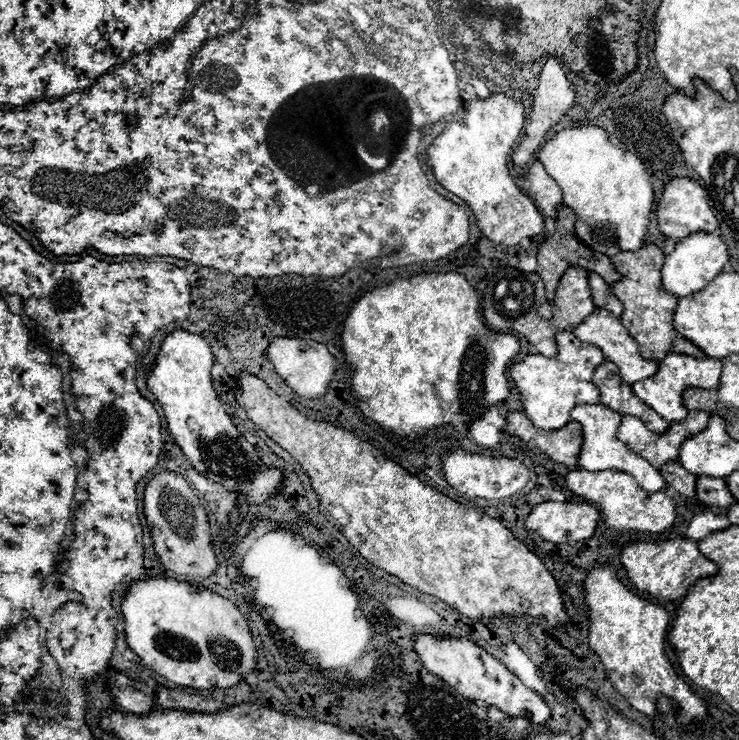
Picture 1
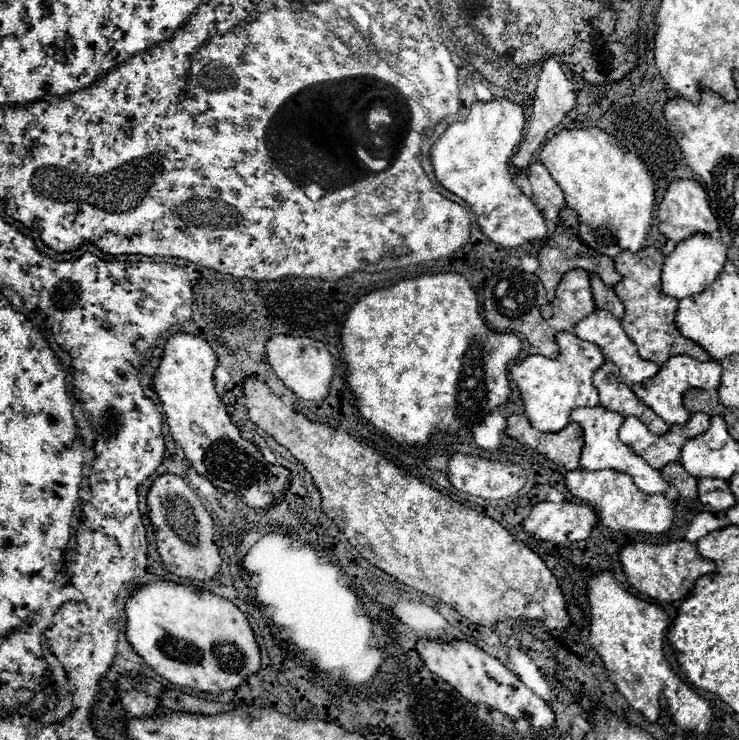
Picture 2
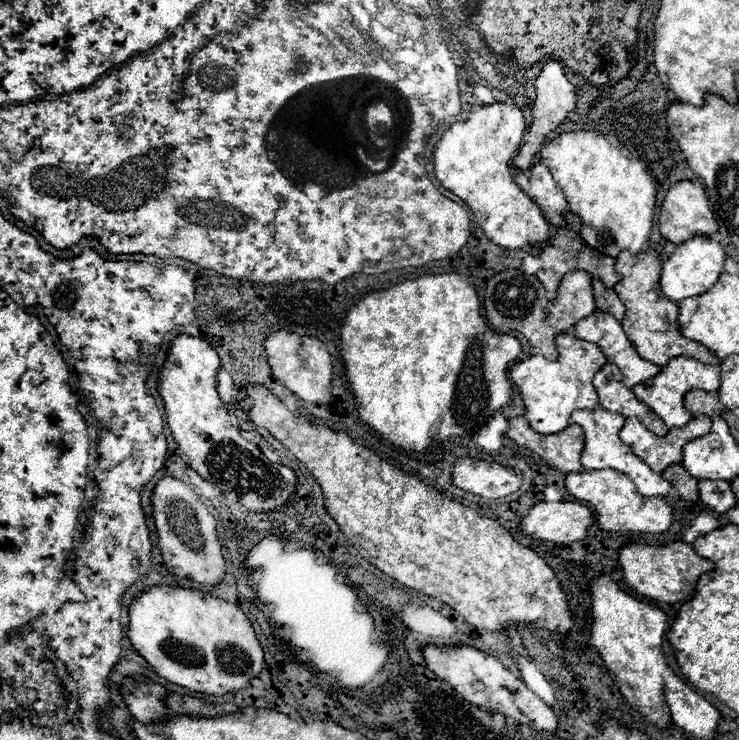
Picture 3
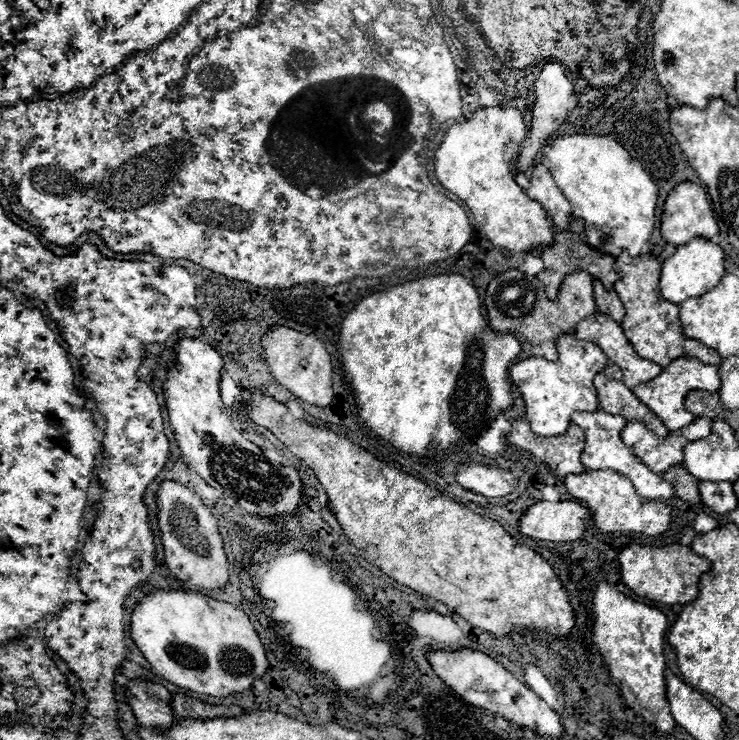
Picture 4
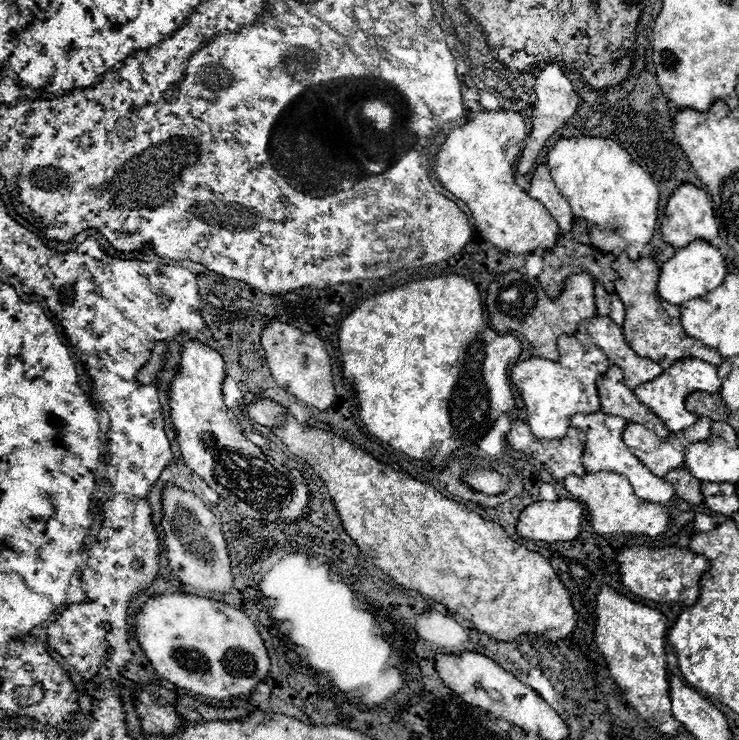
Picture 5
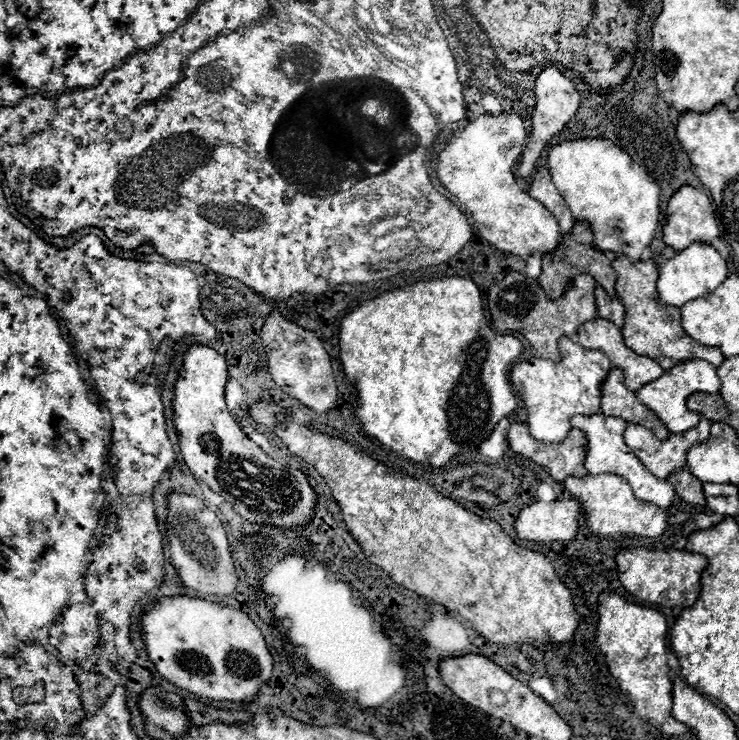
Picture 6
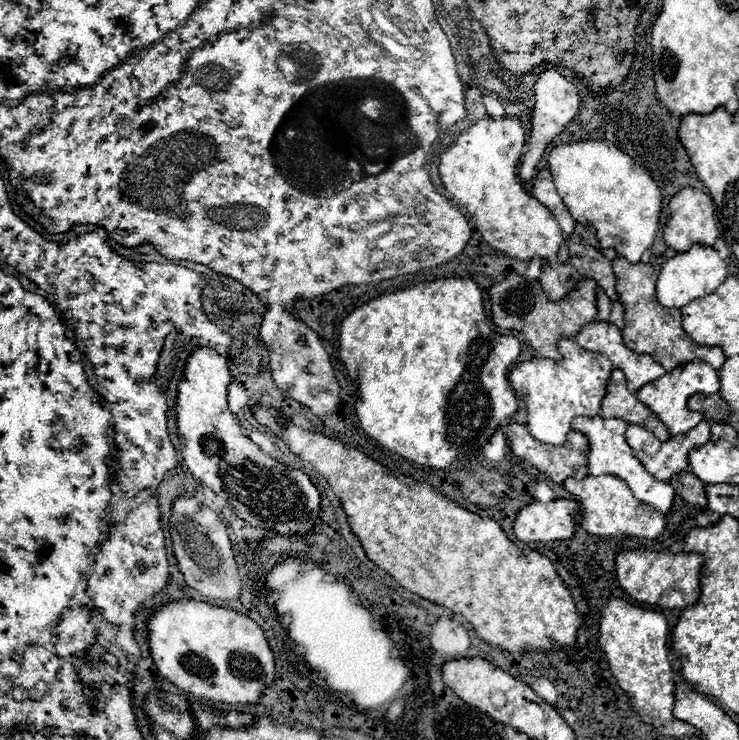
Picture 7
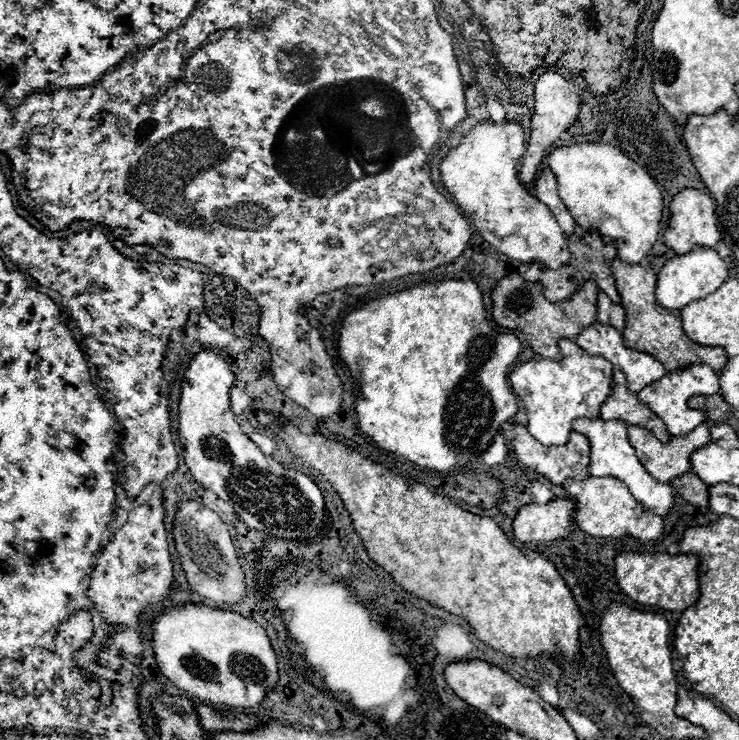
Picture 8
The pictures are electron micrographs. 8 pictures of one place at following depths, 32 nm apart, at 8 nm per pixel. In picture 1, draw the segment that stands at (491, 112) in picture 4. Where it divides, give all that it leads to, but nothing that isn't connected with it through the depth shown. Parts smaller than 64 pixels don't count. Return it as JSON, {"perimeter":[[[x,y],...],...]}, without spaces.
{"perimeter":[[[490,94],[488,98],[474,98],[466,106],[466,114],[460,120],[452,120],[446,124],[444,132],[434,138],[434,142],[426,148],[426,164],[432,168],[432,174],[438,184],[442,184],[448,192],[462,198],[476,216],[478,228],[486,238],[496,244],[516,246],[524,238],[544,234],[544,218],[534,202],[520,192],[508,172],[508,158],[514,146],[520,140],[524,128],[524,106],[520,100],[514,100],[506,94]]]}

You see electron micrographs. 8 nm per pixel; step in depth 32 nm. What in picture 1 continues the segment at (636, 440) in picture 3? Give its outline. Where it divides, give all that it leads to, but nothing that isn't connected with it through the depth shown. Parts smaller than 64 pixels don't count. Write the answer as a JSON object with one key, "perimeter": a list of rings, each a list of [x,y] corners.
{"perimeter":[[[690,410],[686,420],[672,422],[664,434],[650,432],[644,422],[636,416],[622,416],[618,428],[618,440],[624,442],[632,452],[644,456],[654,468],[660,468],[668,460],[678,460],[680,444],[708,426],[708,414],[702,410]]]}

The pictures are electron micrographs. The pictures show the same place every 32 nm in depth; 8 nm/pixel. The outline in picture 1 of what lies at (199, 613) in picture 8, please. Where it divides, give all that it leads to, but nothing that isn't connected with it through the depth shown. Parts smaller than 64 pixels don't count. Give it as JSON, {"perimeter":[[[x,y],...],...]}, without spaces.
{"perimeter":[[[160,576],[136,580],[126,588],[122,616],[126,644],[132,648],[132,652],[140,656],[148,668],[152,668],[156,674],[164,676],[174,684],[192,686],[198,690],[212,690],[216,686],[230,688],[238,684],[242,676],[246,672],[252,672],[256,666],[256,648],[246,618],[228,598],[204,588],[202,584],[188,584]]]}

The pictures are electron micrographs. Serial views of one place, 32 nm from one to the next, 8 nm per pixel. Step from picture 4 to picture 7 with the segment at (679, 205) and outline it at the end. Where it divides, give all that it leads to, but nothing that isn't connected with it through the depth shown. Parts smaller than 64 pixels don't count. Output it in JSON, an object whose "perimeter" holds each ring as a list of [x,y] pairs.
{"perimeter":[[[682,188],[680,192],[676,192],[672,196],[672,200],[668,204],[668,212],[670,212],[670,220],[664,226],[664,242],[666,242],[666,246],[674,248],[676,252],[688,250],[692,244],[712,246],[716,242],[716,238],[720,236],[718,224],[716,224],[716,218],[714,218],[714,202],[702,190]]]}

